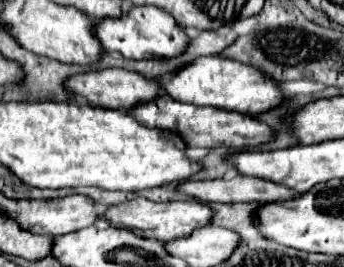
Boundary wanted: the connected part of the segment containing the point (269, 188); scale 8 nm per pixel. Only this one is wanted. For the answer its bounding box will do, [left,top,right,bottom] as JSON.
[179,176,301,204]

